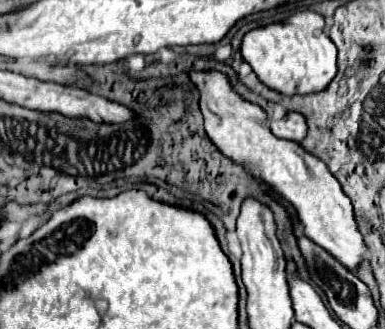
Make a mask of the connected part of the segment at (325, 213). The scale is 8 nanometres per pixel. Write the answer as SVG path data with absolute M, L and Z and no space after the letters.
M190 72L190 80L200 92L198 104L204 116L204 130L212 144L228 160L240 164L248 174L268 182L278 194L282 194L296 208L306 236L326 248L346 268L356 272L366 252L366 244L358 232L350 198L342 192L340 182L330 174L326 164L304 152L298 142L276 138L268 128L266 112L238 96L222 72Z

